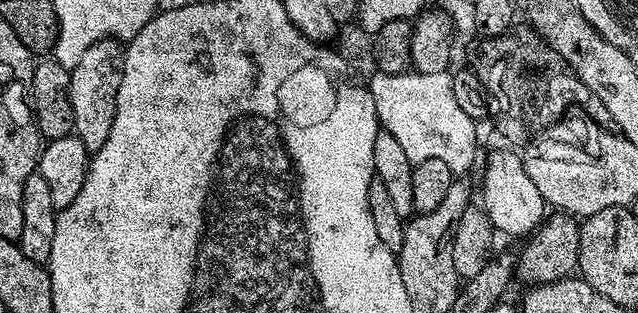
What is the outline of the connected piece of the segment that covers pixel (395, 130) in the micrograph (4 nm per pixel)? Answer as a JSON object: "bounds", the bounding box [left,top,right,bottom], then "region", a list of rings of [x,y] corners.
{"bounds":[367,70,478,174],"region":[[[416,70],[401,73],[378,71],[367,80],[380,125],[403,146],[403,154],[414,164],[427,158],[439,158],[451,166],[454,174],[465,174],[477,156],[478,125],[459,107],[453,78],[448,71],[423,74]]]}

